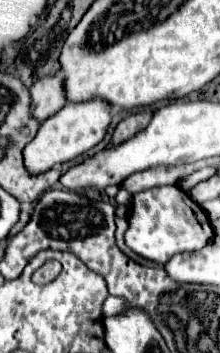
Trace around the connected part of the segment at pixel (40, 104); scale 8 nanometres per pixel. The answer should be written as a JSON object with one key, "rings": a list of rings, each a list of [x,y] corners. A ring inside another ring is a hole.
{"rings":[[[56,74],[52,78],[40,78],[30,88],[30,112],[32,118],[38,122],[44,122],[46,118],[54,116],[64,104],[62,96],[62,76]]]}

